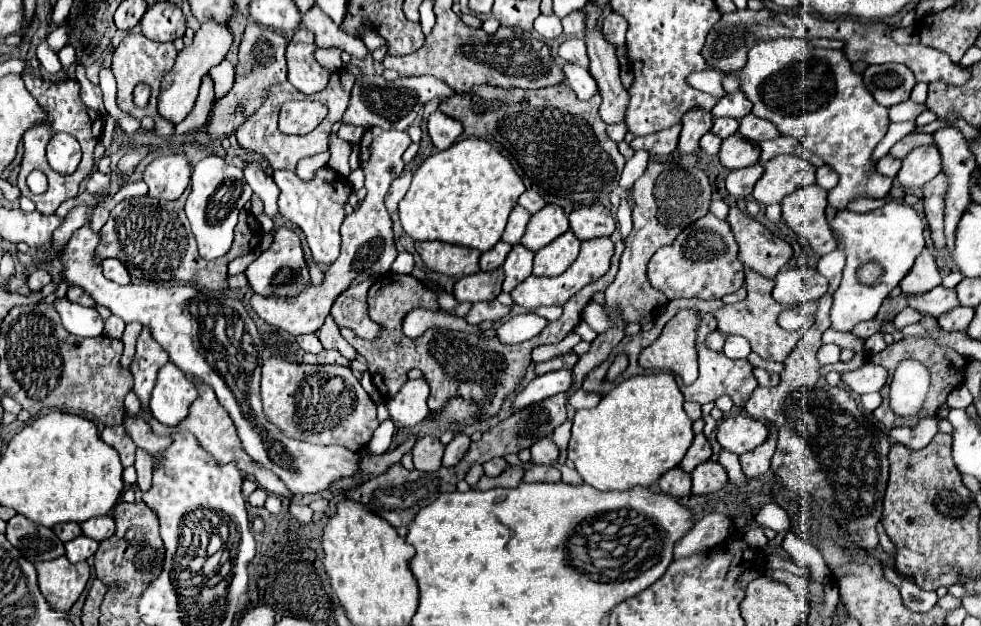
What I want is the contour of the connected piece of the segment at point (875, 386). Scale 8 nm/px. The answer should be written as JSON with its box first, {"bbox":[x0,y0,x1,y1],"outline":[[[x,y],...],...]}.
{"bbox":[840,363,886,395],"outline":[[[864,363],[862,367],[842,373],[840,381],[854,393],[862,395],[862,393],[870,393],[870,391],[880,391],[882,385],[886,383],[886,369],[878,367],[874,363]]]}

